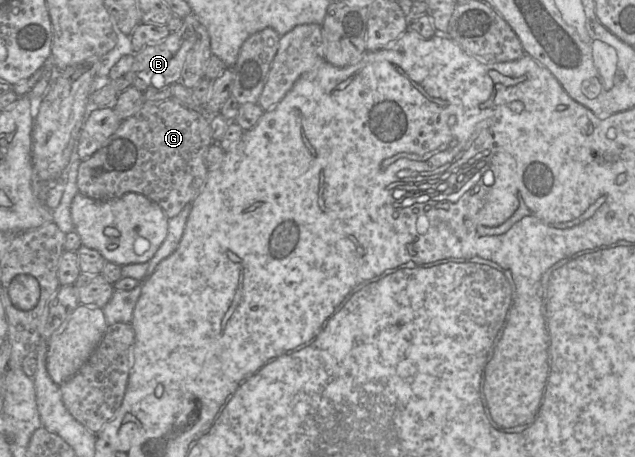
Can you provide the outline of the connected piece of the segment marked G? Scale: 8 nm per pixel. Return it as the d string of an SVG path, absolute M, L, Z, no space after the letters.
M172 98L146 101L101 148L80 162L78 193L94 200L139 193L158 204L168 218L176 216L186 205L193 205L206 184L206 153L213 142L210 117L184 108Z

